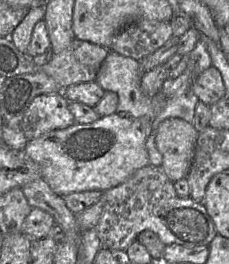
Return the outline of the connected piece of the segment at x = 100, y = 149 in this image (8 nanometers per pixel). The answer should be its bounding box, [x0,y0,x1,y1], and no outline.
[25,51,163,196]

